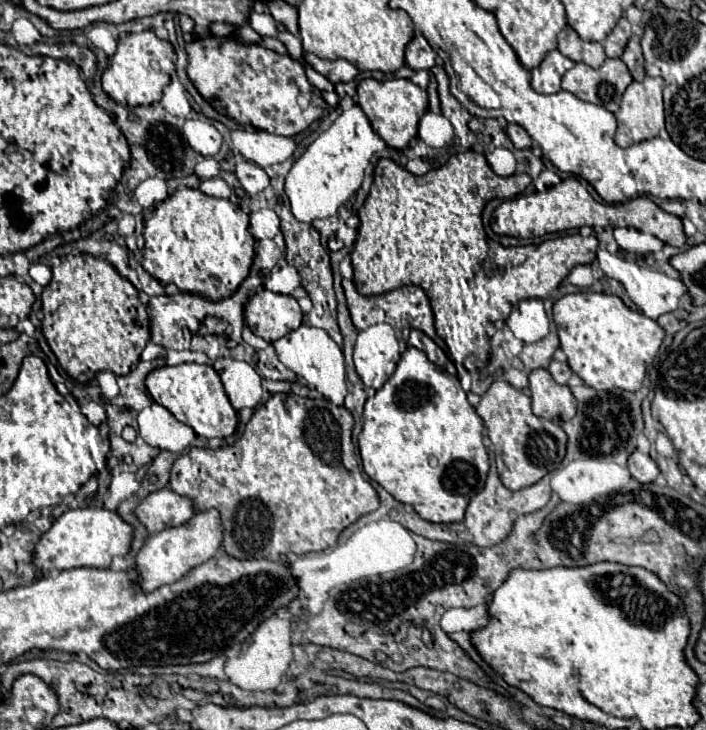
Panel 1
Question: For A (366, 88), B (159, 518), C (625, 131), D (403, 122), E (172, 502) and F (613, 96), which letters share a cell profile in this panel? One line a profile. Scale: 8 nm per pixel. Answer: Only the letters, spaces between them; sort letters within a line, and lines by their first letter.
A D
B E
C
F

